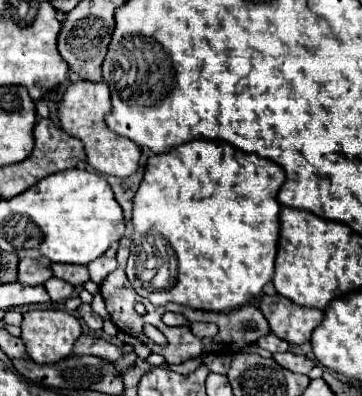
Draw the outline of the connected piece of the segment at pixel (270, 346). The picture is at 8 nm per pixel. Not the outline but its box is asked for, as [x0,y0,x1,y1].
[257,334,289,354]

